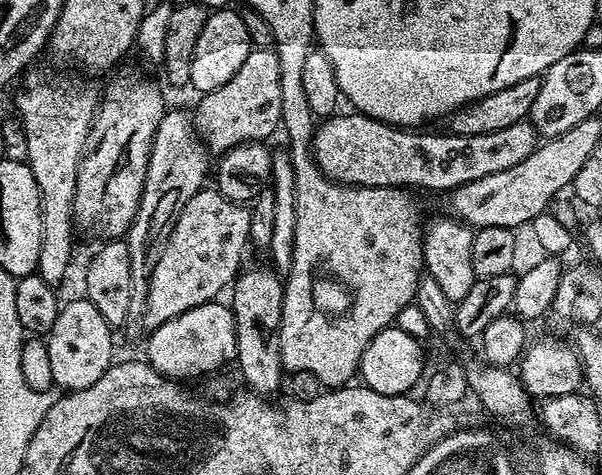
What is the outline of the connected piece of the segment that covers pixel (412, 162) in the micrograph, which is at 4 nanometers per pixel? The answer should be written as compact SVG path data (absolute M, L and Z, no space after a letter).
M340 112L316 124L315 135L311 138L311 153L315 156L319 170L329 180L338 181L340 185L357 185L361 189L410 187L412 190L444 189L444 191L450 191L465 183L473 183L473 179L485 179L485 175L493 175L493 171L505 171L505 167L517 167L517 163L521 163L521 159L528 157L541 141L530 120L518 121L513 123L513 127L505 127L501 131L493 131L485 135L456 137L450 131L444 132L445 134L412 131L407 127L387 125L383 121L366 117L363 113L346 112Z

